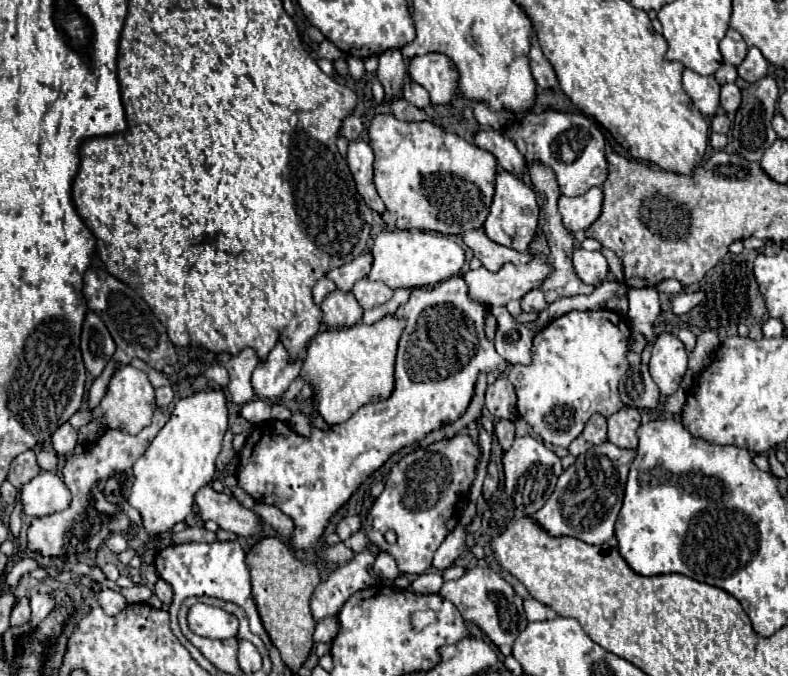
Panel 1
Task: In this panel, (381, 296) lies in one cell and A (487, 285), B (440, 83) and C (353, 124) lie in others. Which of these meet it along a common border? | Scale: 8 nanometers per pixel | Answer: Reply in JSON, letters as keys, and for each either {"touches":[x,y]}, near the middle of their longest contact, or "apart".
{"A":"apart","B":"apart","C":"apart"}

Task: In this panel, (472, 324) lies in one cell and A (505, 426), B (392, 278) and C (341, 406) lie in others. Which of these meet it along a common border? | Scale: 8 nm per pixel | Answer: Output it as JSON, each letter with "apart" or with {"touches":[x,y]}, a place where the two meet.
{"A":"apart","B":{"touches":[436,283]},"C":{"touches":[393,375]}}

